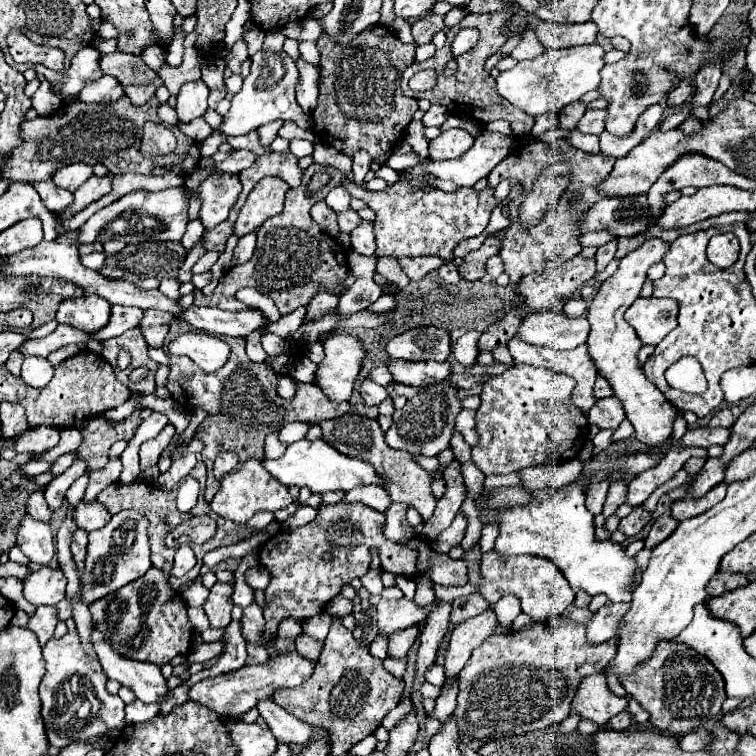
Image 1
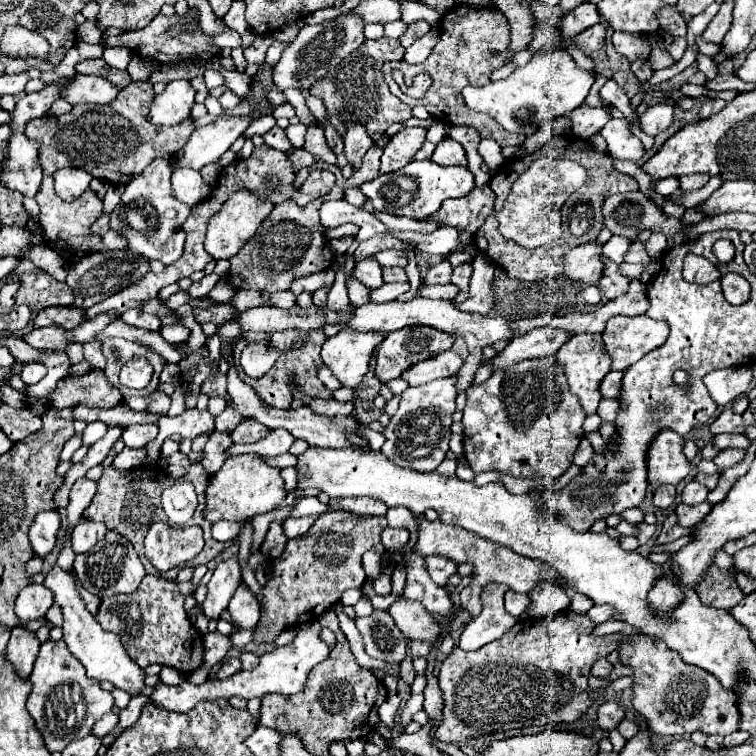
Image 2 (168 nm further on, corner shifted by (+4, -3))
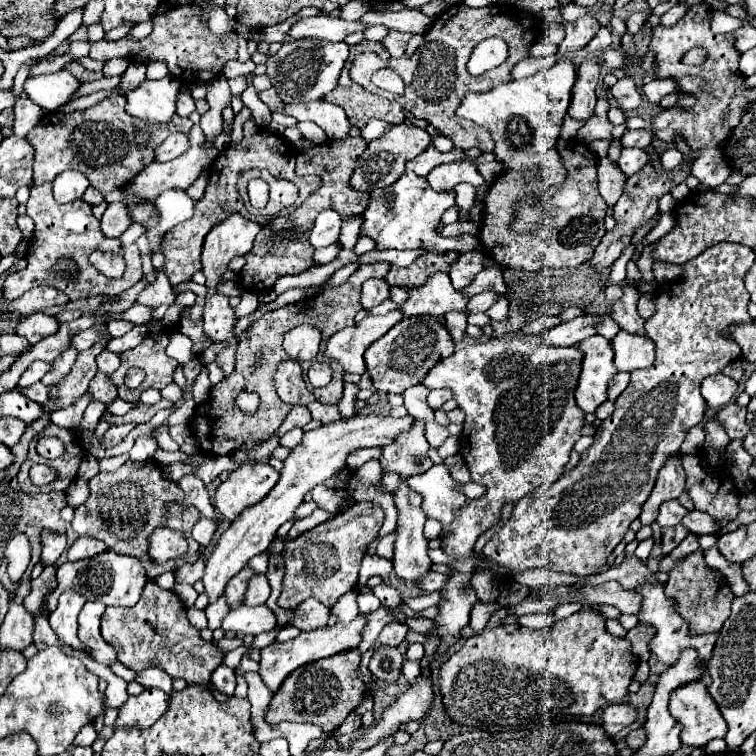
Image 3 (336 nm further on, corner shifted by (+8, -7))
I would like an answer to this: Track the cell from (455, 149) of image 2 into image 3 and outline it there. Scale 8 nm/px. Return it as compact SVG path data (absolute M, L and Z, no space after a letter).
M468 161L438 165L436 169L432 169L432 173L428 173L426 179L428 179L428 183L434 191L452 191L462 181L470 183L474 187L484 187L486 185L486 181L478 173L476 165L468 163Z

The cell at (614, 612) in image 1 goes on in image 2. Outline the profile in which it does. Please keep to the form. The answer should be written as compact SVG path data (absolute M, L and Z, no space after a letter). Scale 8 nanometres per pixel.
M636 635L632 643L624 645L620 649L620 661L628 665L634 675L634 709L646 717L648 729L656 735L692 735L694 731L702 731L706 735L730 735L738 731L738 721L740 721L740 711L736 711L736 695L732 691L726 691L720 687L720 681L712 677L704 669L696 669L694 665L684 665L680 661L680 655L660 639L648 637L648 635Z

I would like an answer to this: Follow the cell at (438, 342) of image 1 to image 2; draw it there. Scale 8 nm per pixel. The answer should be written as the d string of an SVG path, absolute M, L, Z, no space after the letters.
M404 327L404 329L398 329L398 331L392 331L386 335L386 339L378 345L378 353L376 353L376 371L374 375L382 381L382 383L388 383L390 379L396 379L404 373L404 369L412 367L414 363L418 361L426 361L438 353L444 353L452 347L454 343L454 337L450 333L444 333L444 331L438 331L434 327Z

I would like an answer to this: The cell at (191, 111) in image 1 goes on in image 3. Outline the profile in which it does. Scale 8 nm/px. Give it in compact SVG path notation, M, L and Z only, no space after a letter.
M166 75L158 81L144 81L136 91L126 93L126 113L144 121L168 123L176 115L180 79Z

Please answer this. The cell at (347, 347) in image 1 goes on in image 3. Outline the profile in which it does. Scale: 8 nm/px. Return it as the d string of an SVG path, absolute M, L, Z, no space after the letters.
M392 311L388 315L370 315L362 321L362 325L340 329L328 339L326 357L338 361L346 373L364 375L366 349L382 335L386 335L400 319L402 319L402 313Z

